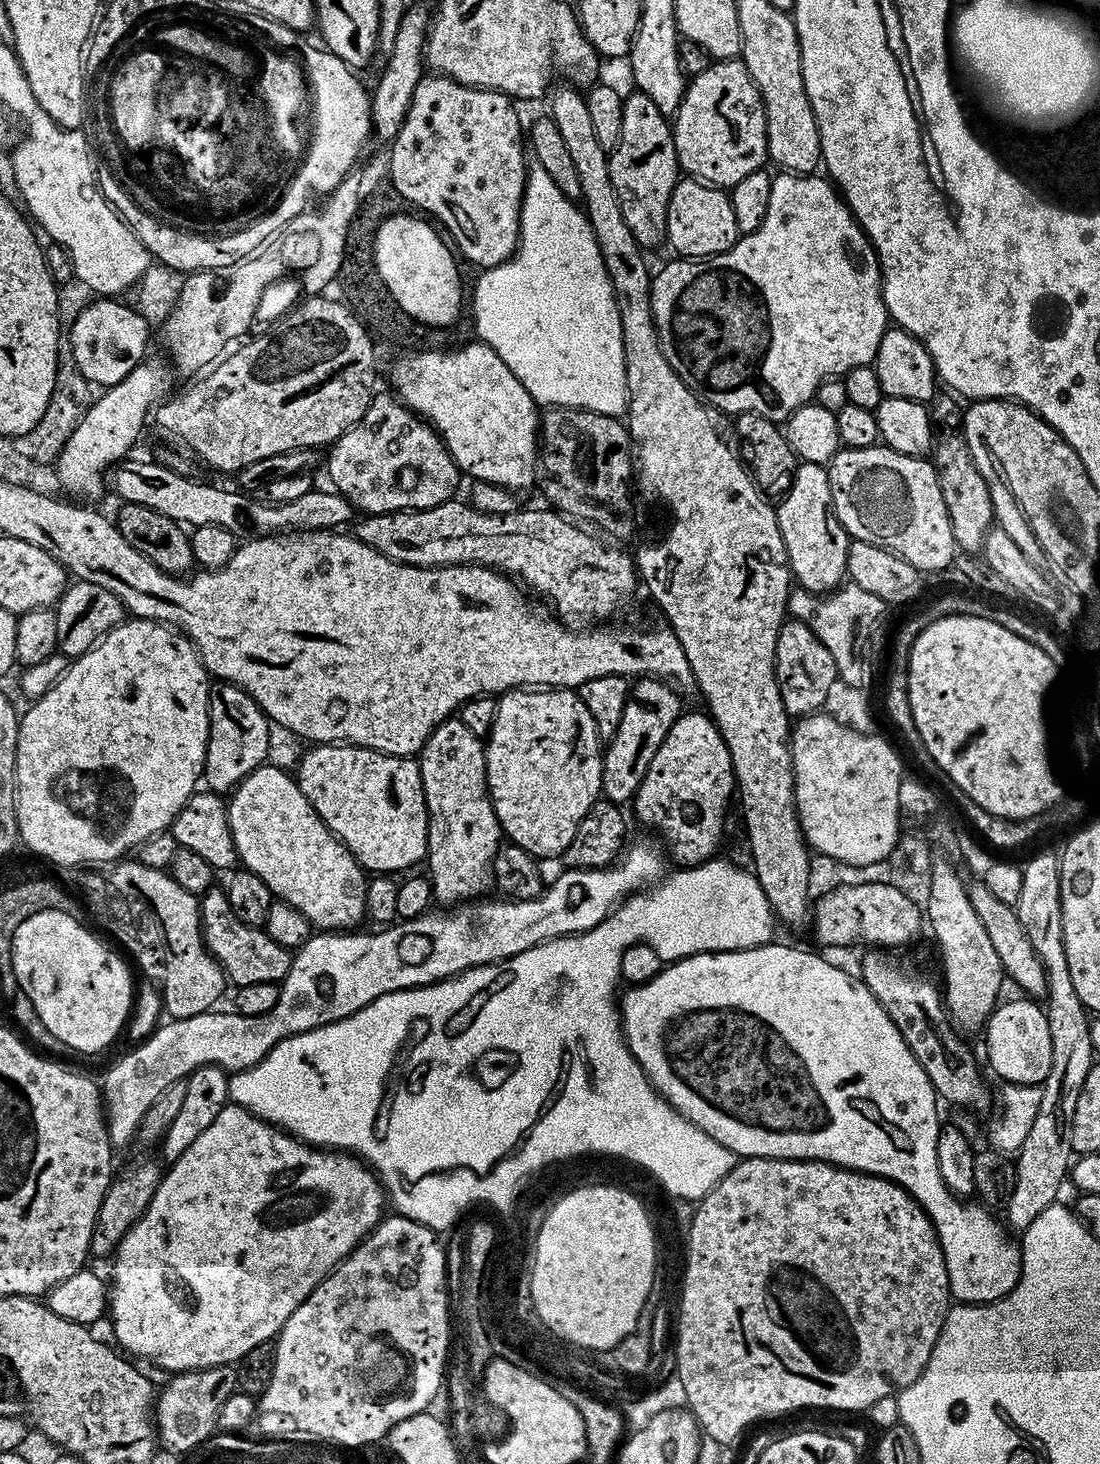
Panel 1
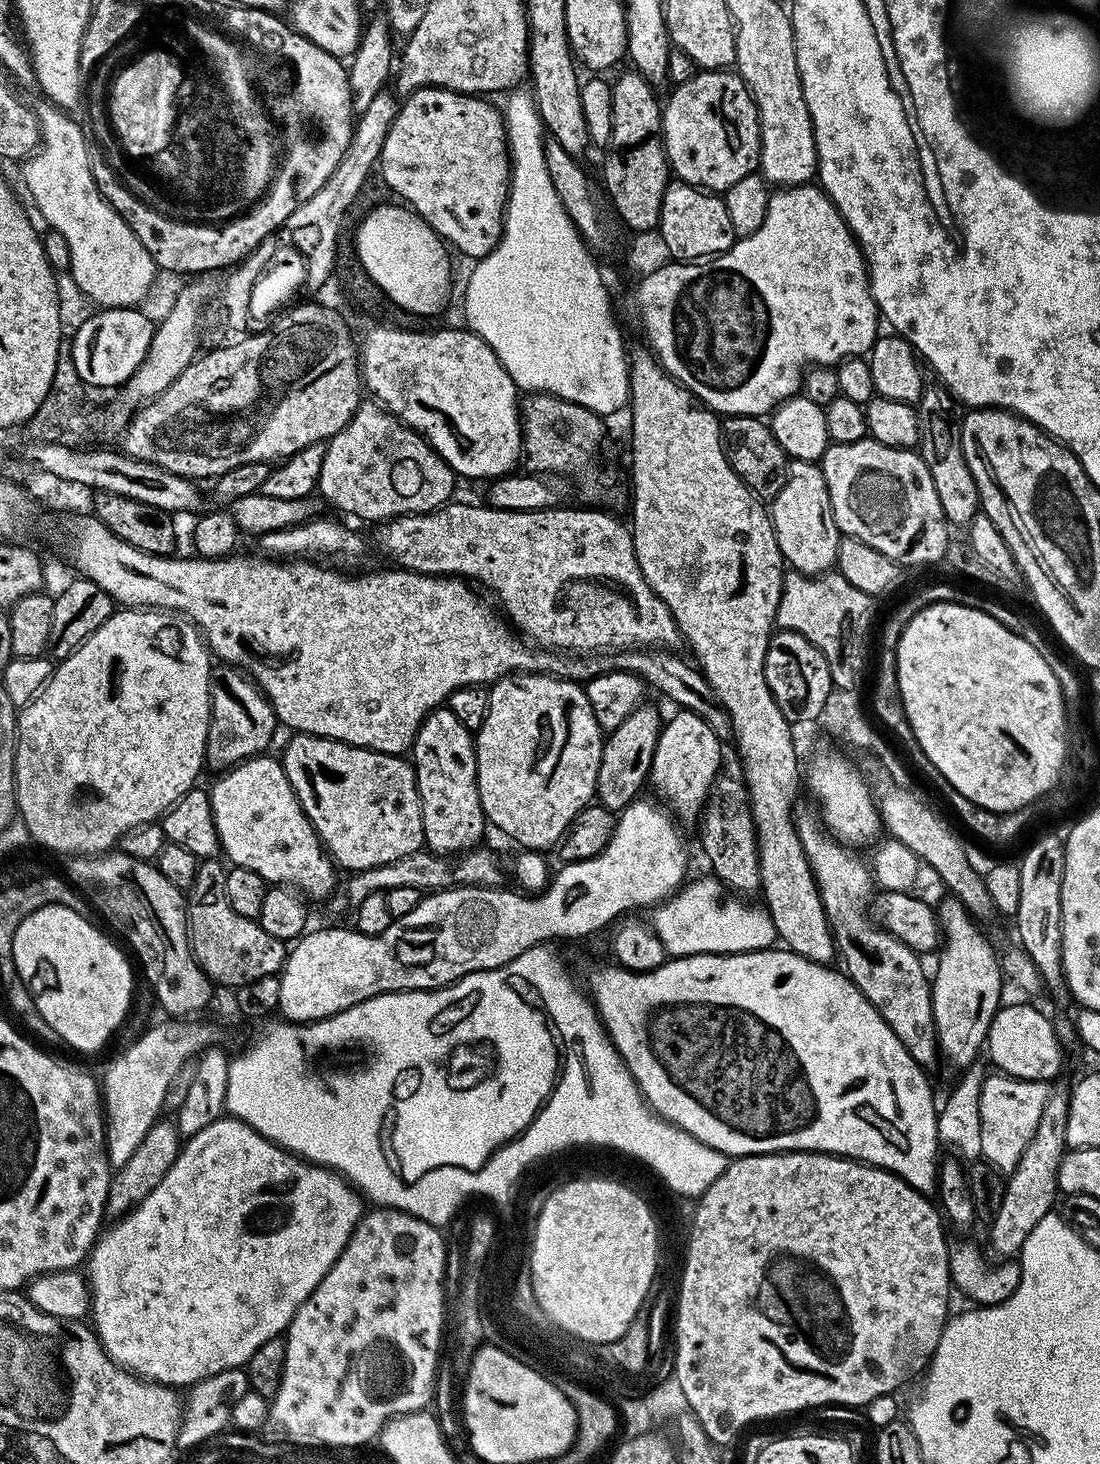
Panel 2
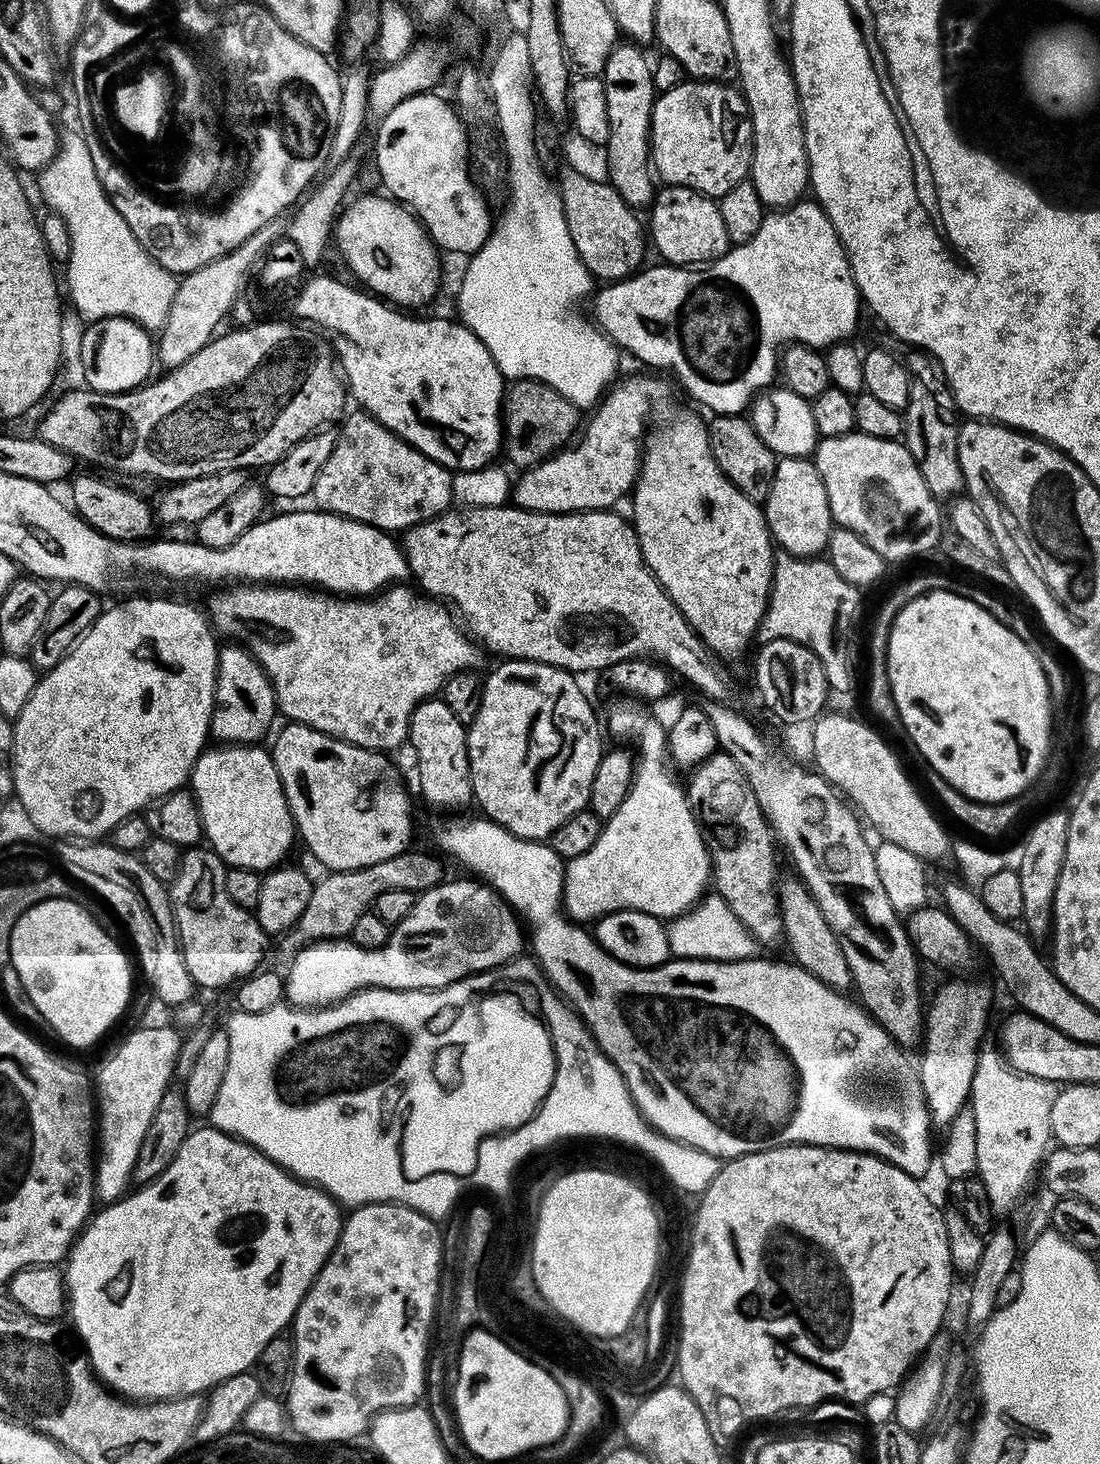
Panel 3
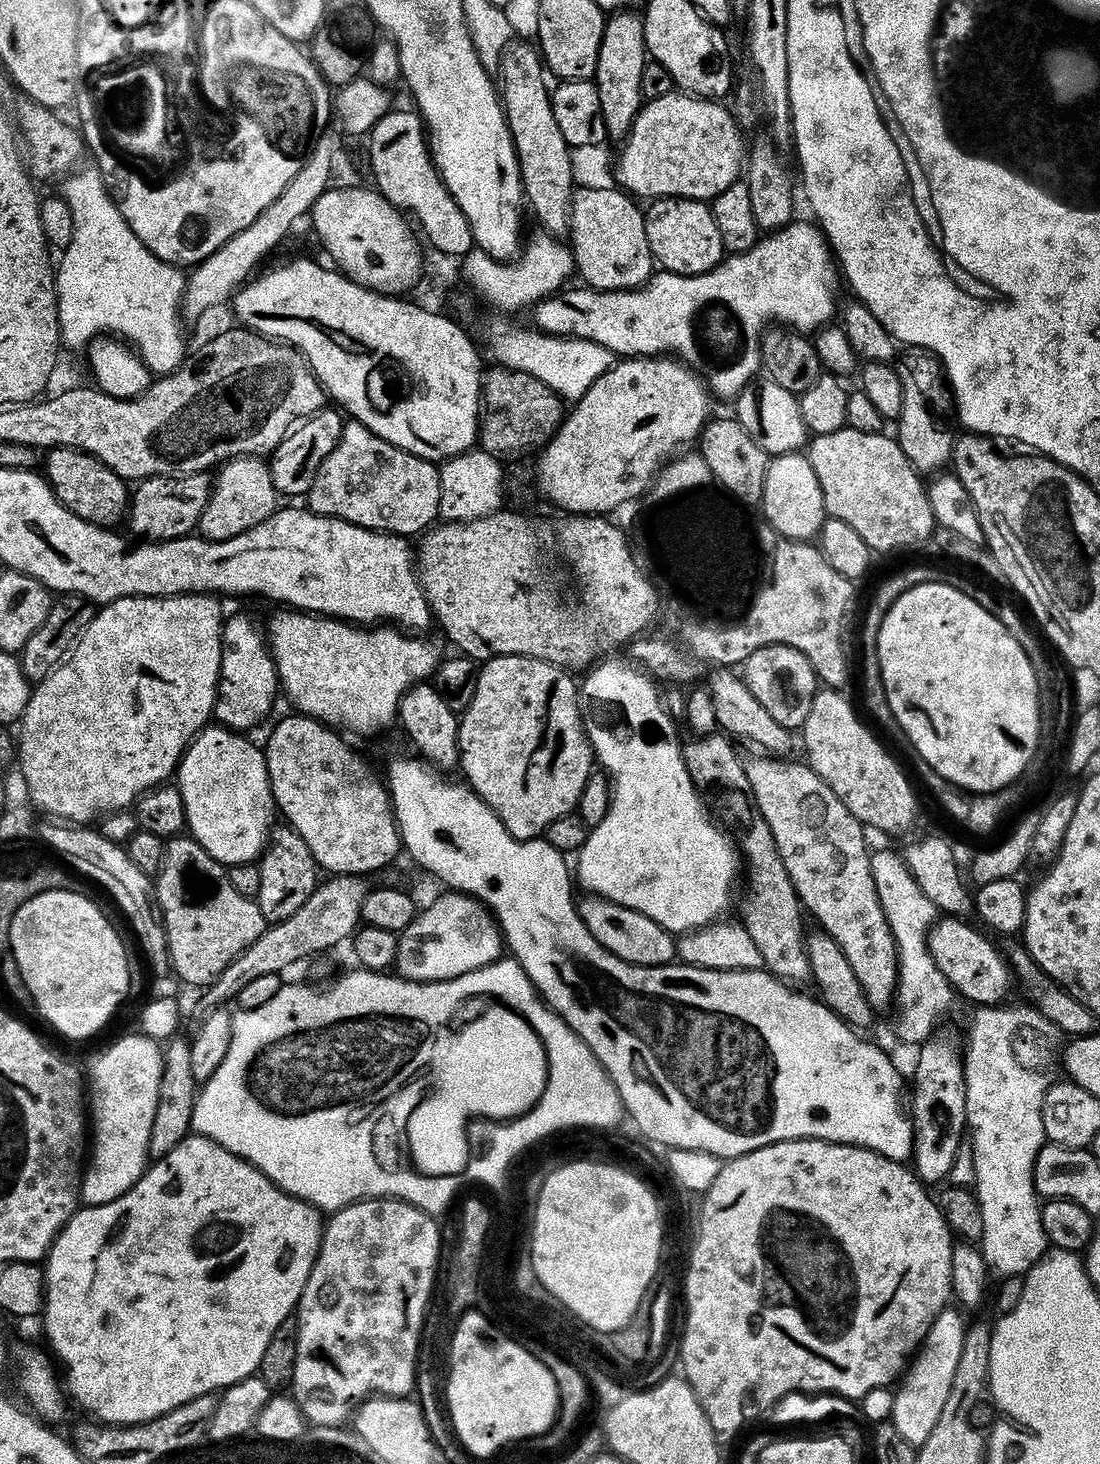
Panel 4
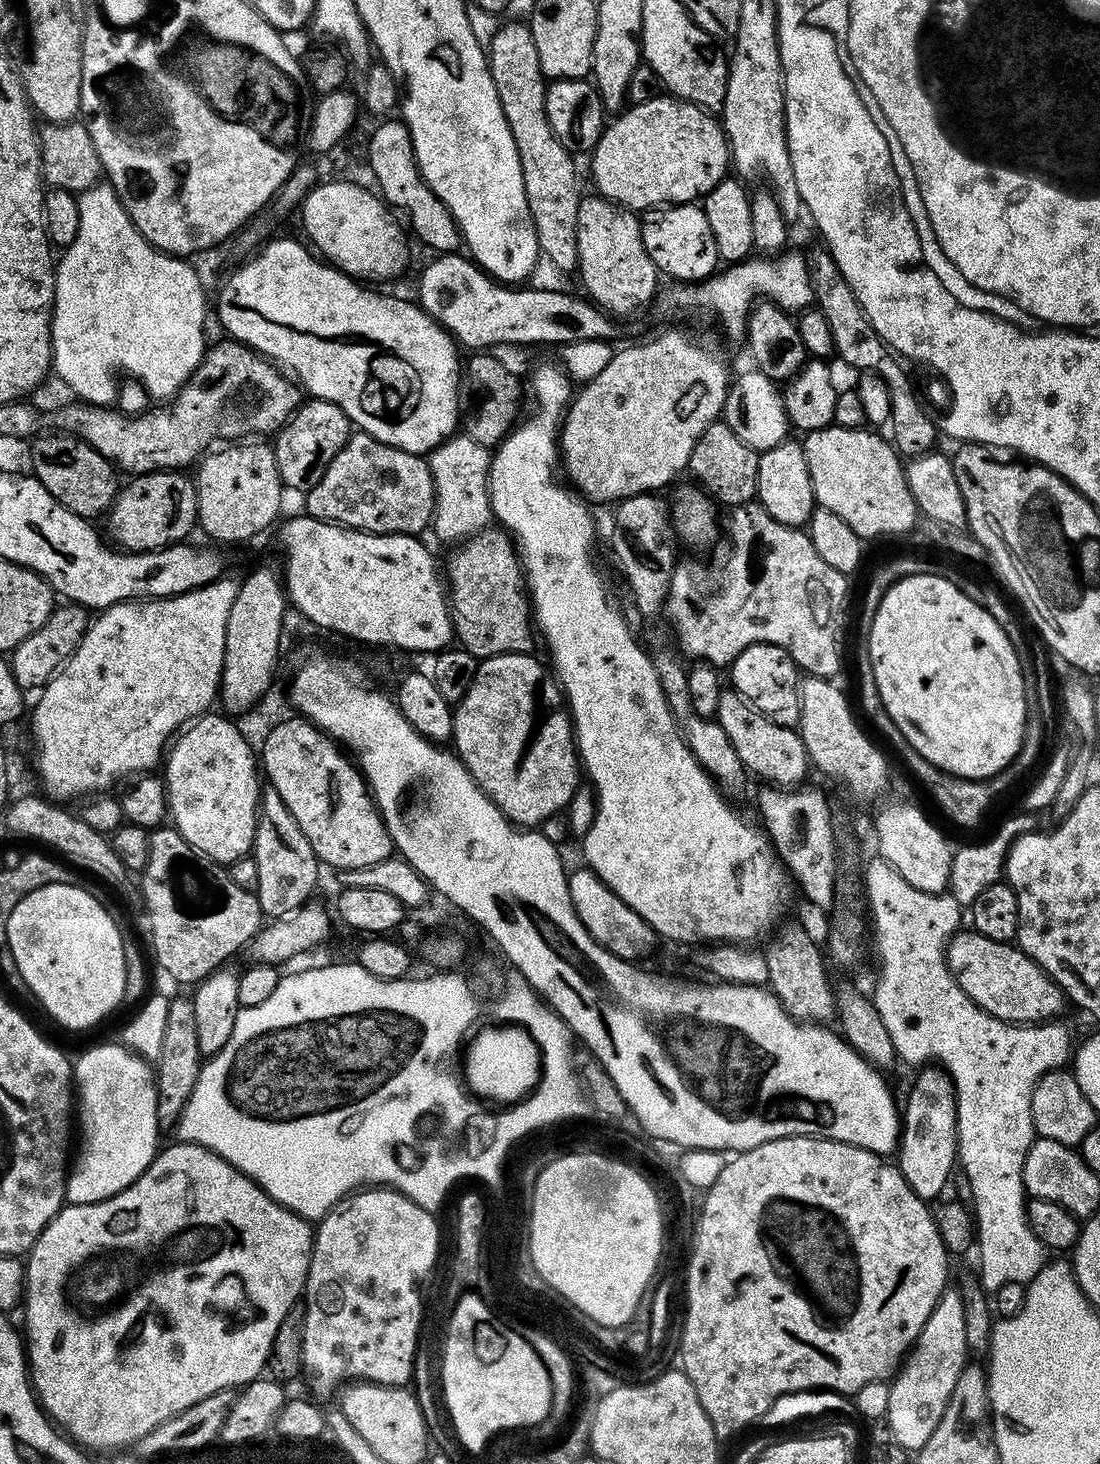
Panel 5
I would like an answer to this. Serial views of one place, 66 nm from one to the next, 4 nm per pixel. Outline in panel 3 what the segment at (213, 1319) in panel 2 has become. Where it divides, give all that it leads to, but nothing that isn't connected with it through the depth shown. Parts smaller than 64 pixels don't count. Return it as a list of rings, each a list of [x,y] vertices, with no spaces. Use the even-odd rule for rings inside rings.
[[[211,1126],[198,1128],[189,1131],[186,1142],[182,1142],[182,1150],[174,1154],[174,1162],[166,1166],[157,1180],[137,1187],[137,1192],[129,1191],[123,1198],[109,1203],[91,1217],[84,1231],[77,1236],[62,1268],[66,1312],[69,1317],[72,1315],[72,1324],[84,1343],[82,1348],[92,1371],[111,1391],[136,1402],[175,1400],[178,1396],[204,1394],[226,1378],[249,1371],[259,1361],[267,1343],[291,1325],[302,1298],[316,1281],[326,1258],[330,1258],[344,1229],[345,1213],[331,1194],[307,1180],[299,1180],[273,1162],[265,1152],[260,1152],[236,1136]]]

